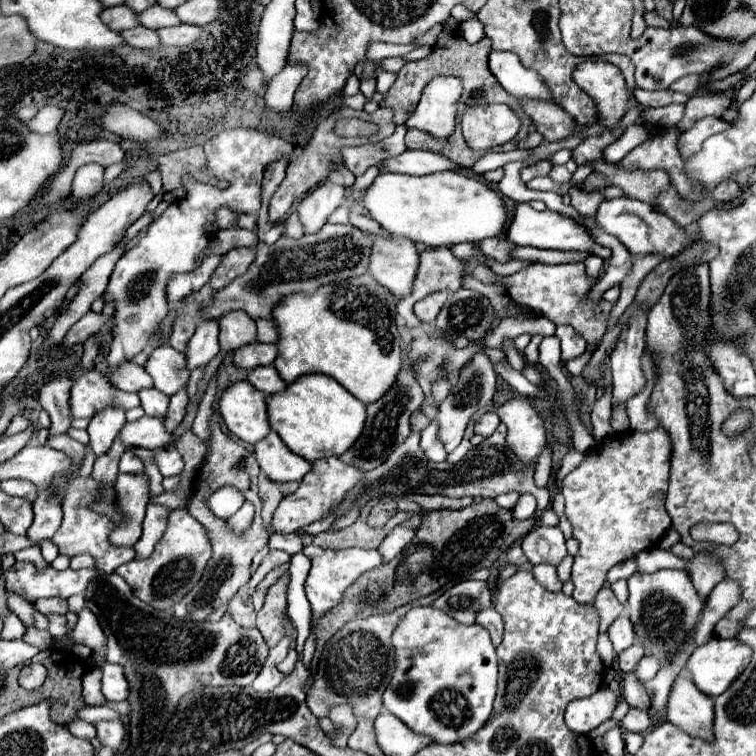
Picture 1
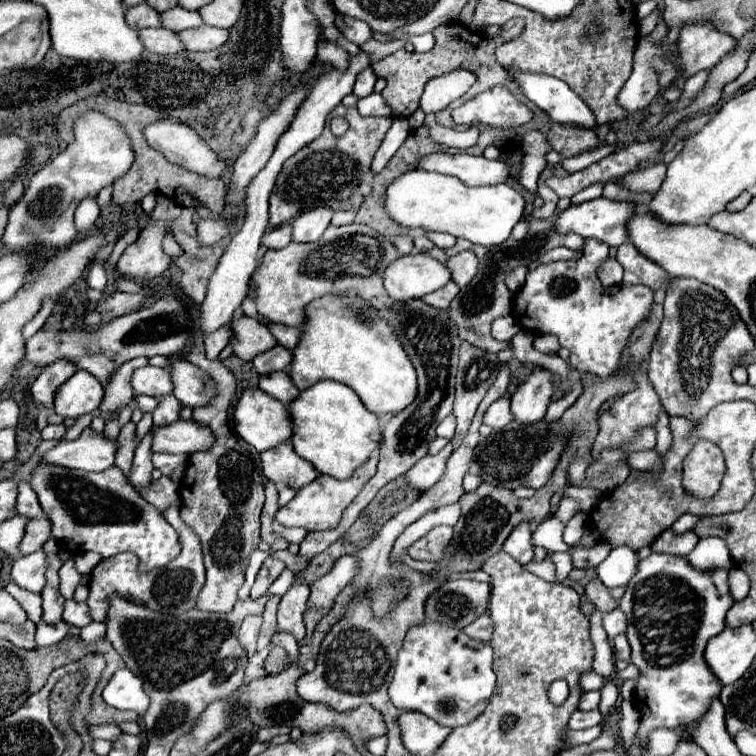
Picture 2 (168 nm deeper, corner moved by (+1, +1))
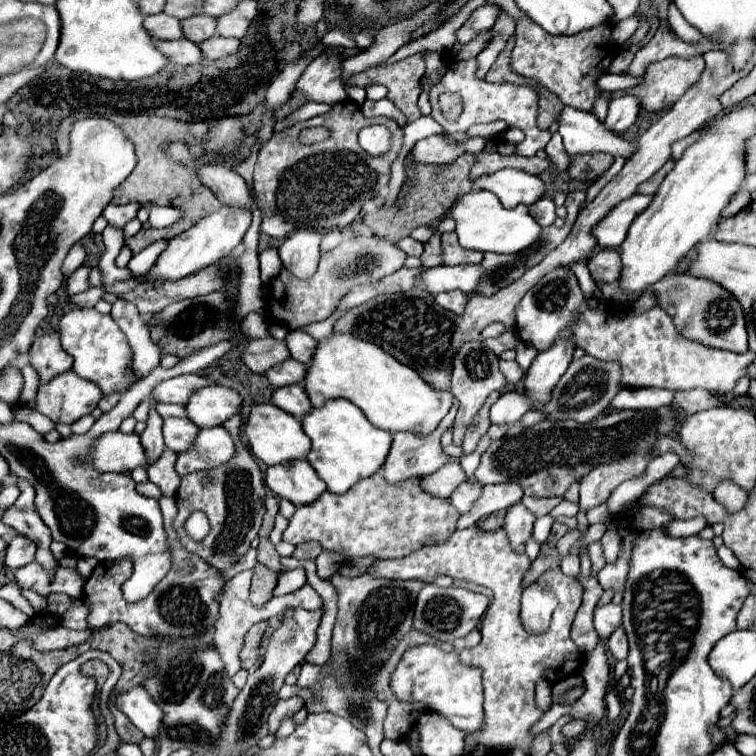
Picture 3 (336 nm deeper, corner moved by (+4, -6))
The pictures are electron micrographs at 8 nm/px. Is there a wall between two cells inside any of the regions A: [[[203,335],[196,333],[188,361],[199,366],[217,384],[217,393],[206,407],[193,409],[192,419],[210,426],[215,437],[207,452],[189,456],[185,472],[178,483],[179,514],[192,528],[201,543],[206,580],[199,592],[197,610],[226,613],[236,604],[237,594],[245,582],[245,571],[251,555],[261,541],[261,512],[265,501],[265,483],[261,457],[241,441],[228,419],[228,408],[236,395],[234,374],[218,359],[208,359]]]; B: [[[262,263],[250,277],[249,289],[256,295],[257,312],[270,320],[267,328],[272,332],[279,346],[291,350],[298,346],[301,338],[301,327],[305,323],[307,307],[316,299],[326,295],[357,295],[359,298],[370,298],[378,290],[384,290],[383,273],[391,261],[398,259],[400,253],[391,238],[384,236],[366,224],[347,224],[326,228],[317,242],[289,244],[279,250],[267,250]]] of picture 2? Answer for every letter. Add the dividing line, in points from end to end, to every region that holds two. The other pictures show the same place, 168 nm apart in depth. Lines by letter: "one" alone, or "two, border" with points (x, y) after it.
A: one
B: two, border (270, 323), (282, 323), (284, 325), (300, 327)

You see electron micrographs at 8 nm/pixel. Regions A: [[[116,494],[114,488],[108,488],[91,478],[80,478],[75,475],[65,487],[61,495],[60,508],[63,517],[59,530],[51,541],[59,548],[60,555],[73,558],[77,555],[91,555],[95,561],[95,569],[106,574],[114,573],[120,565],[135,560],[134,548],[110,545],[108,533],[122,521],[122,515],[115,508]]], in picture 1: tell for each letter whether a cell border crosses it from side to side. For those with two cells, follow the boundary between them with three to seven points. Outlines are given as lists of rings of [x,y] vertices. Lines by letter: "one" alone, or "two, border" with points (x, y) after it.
A: one

